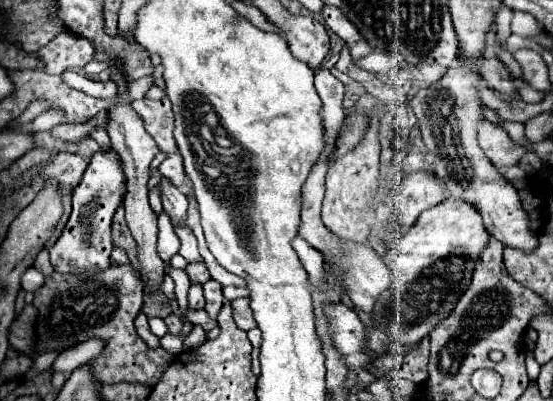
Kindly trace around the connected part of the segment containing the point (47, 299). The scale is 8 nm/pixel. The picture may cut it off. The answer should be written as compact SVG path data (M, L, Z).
M111 265L107 271L93 275L91 279L79 279L73 275L61 275L61 273L53 273L43 287L39 287L33 295L33 305L39 307L39 321L37 321L37 353L45 353L45 351L65 351L67 347L77 345L77 341L87 341L91 337L101 337L107 341L103 353L93 359L93 371L95 377L99 381L103 381L105 385L113 385L119 381L139 381L139 383L147 383L147 385L155 385L159 381L159 377L163 375L163 371L171 365L173 355L167 353L165 349L149 349L145 345L145 341L137 335L135 331L135 317L141 311L143 305L143 283L139 289L139 277L135 273L135 269L131 265Z

